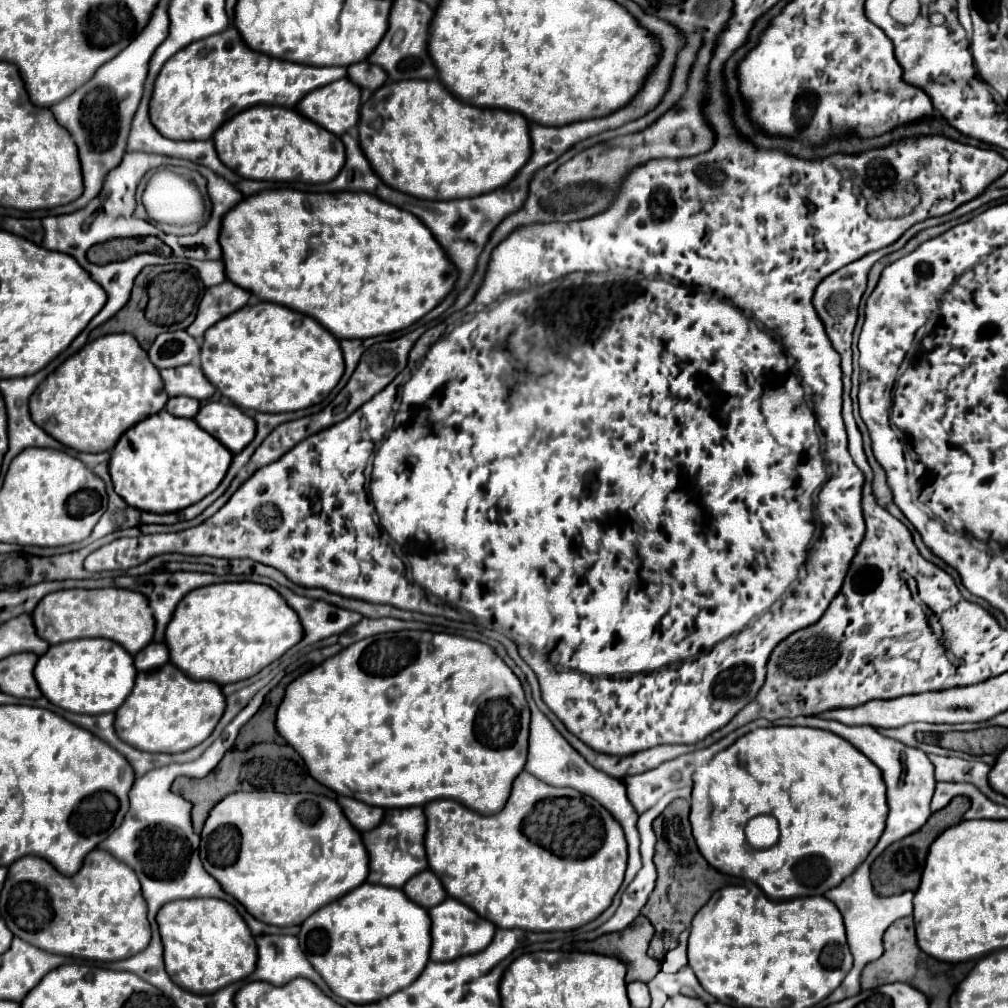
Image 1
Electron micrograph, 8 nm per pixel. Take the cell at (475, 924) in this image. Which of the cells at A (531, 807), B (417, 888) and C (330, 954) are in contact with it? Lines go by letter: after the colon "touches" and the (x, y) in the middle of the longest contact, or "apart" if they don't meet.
A: touches (473, 910)
B: touches (439, 903)
C: touches (430, 933)

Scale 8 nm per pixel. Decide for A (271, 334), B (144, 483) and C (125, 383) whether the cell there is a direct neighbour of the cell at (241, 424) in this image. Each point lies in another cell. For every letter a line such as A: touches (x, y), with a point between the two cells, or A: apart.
A: touches (237, 406)
B: touches (212, 436)
C: apart

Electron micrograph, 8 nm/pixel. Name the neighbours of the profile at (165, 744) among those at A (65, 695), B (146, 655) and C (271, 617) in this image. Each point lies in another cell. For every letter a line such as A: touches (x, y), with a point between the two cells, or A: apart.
A: touches (128, 694)
B: touches (153, 670)
C: touches (192, 678)

